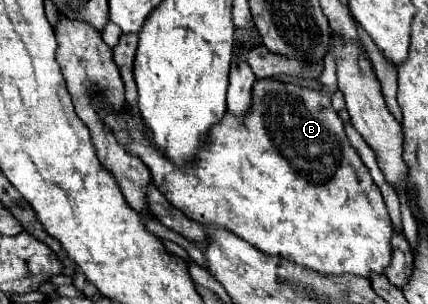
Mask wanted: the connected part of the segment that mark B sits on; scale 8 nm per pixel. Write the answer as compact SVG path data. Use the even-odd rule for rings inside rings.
M331 52L325 58L319 82L325 86L325 92L315 92L295 84L281 84L269 78L257 80L253 86L251 114L247 114L247 118L231 118L231 114L225 114L223 122L219 122L219 126L211 132L211 146L201 150L199 158L187 166L187 170L175 170L171 162L163 160L163 156L159 156L159 152L143 136L143 128L133 122L129 112L125 112L123 118L115 118L115 114L99 102L99 114L103 122L107 122L107 126L111 126L123 142L127 142L127 150L147 164L153 182L163 190L163 196L187 218L201 224L223 226L237 236L243 236L261 252L281 256L323 276L353 274L371 278L373 274L383 274L391 264L393 224L379 188L355 148L349 144L341 118L331 108L331 94L337 90L337 60Z

